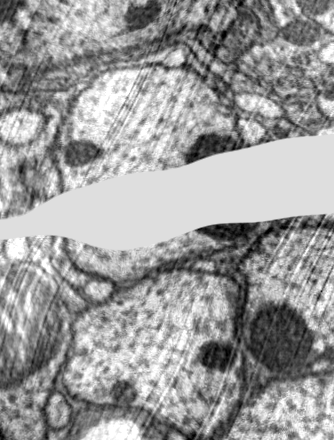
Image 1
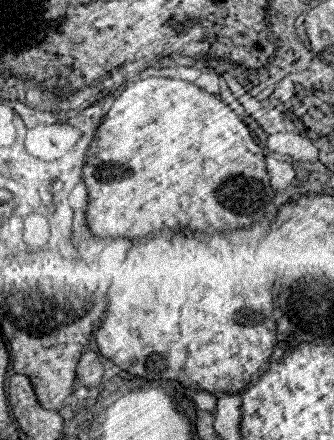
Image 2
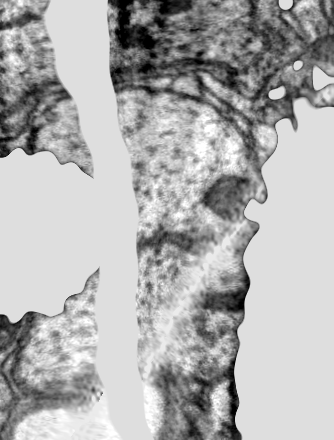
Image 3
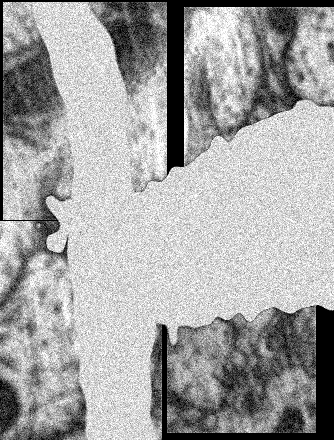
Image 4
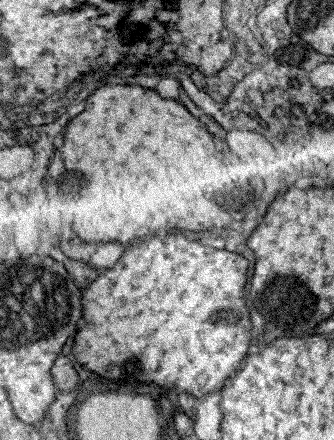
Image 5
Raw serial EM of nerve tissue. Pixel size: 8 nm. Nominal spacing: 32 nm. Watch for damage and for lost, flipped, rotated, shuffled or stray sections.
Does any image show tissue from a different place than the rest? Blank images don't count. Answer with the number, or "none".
4

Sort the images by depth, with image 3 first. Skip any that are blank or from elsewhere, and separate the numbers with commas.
3, 5, 1, 2

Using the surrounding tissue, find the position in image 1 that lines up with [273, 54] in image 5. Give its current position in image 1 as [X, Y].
[282, 32]

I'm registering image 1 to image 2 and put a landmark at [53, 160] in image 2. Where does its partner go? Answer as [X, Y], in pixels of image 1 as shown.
[25, 143]

